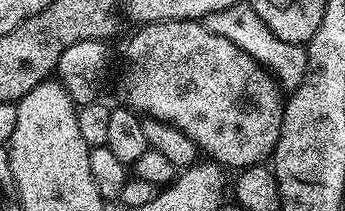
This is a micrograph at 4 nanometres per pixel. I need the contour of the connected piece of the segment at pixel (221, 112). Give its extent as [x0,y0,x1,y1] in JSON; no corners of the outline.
[124,20,285,170]

